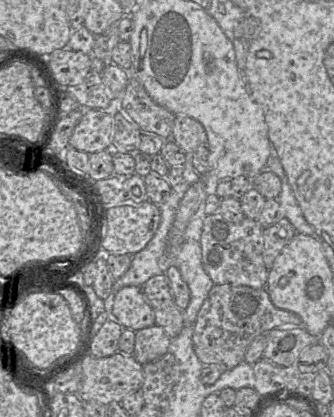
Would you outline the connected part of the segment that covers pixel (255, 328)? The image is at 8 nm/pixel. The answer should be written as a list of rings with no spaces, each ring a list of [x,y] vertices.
[[[215,284],[204,300],[193,325],[193,348],[203,365],[219,365],[223,370],[231,370],[244,361],[246,350],[256,337],[277,328],[305,327],[294,313],[276,308],[265,288]]]

